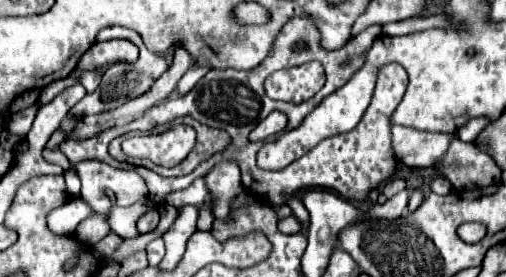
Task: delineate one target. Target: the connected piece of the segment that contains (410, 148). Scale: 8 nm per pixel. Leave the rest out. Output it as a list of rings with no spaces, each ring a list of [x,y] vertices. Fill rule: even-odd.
[[[393,126],[393,156],[409,168],[429,168],[449,146],[449,134]]]

